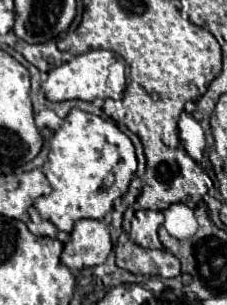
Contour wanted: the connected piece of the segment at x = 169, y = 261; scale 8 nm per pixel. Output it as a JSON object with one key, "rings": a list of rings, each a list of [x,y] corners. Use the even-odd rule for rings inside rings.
{"rings":[[[119,236],[115,254],[117,254],[117,266],[129,270],[131,274],[163,276],[163,278],[175,278],[181,274],[181,264],[173,254],[165,250],[141,248],[127,236]]]}

